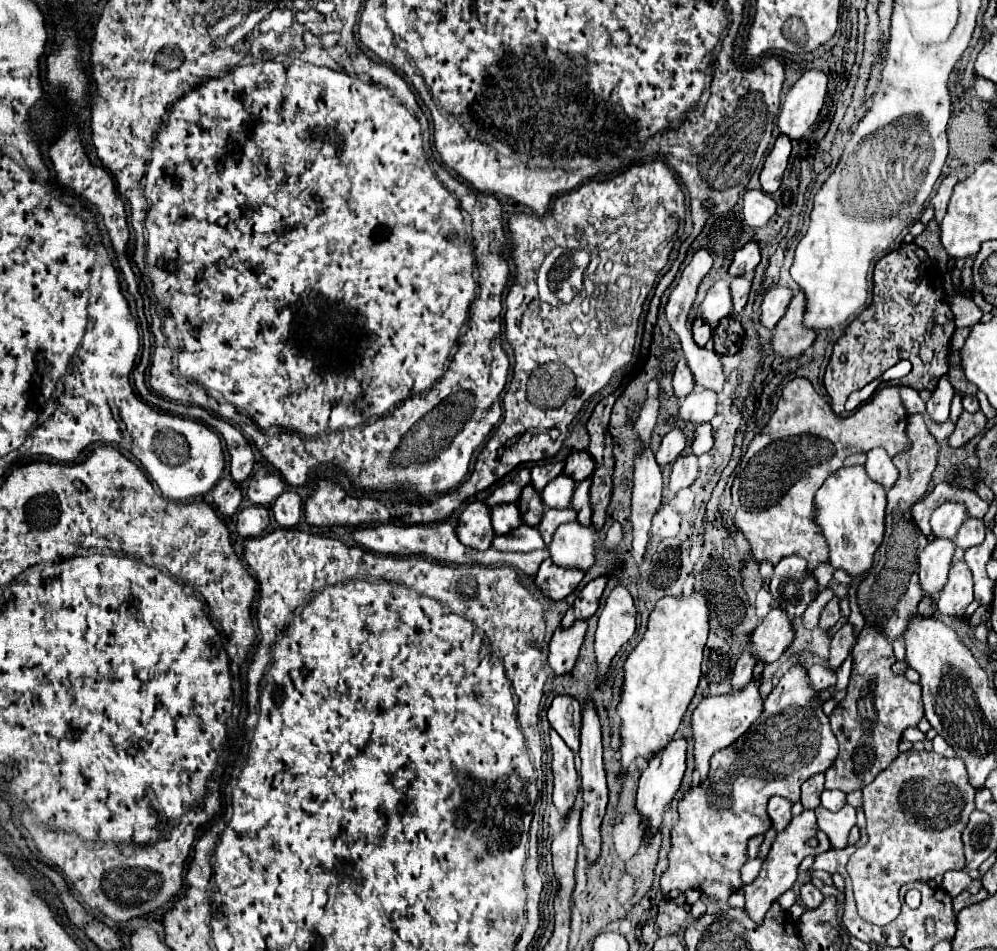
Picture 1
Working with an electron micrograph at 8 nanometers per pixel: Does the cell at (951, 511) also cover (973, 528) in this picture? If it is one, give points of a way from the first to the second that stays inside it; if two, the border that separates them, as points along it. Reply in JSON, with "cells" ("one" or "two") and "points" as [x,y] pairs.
{"cells":"two","points":[[954,541],[955,536],[957,536],[958,529],[961,527],[961,524],[966,519],[968,519],[968,515]]}

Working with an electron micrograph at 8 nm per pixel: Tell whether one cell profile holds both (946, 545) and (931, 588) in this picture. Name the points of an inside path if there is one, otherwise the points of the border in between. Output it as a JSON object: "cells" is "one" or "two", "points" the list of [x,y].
{"cells":"one","points":[[934,567]]}

